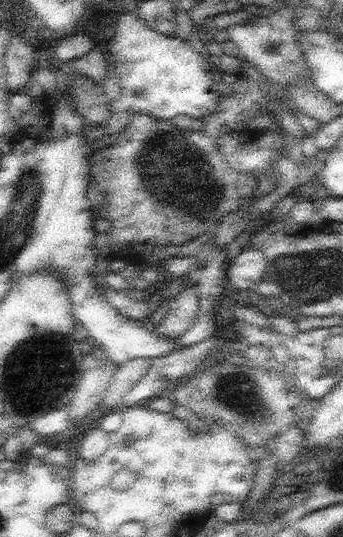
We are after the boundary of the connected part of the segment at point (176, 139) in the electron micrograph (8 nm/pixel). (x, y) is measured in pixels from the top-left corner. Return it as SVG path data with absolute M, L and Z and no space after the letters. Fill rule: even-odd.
M135 113L130 118L129 124L125 127L121 133L117 134L116 137L112 138L112 143L103 143L95 147L94 152L89 155L90 174L94 175L95 182L98 182L99 187L97 190L104 195L105 199L108 200L108 213L106 216L107 220L111 221L111 228L107 234L97 233L95 237L95 254L103 265L118 265L118 264L137 264L143 263L145 266L159 268L162 270L164 265L163 261L153 261L148 257L151 254L151 250L155 246L161 247L165 245L183 245L193 240L198 234L216 230L217 223L226 214L233 212L243 201L243 198L237 196L237 177L239 173L235 169L231 168L231 165L227 162L225 155L219 150L219 146L215 144L215 140L211 140L209 136L206 136L201 131L185 131L181 130L172 119L165 120L157 118L145 113Z

